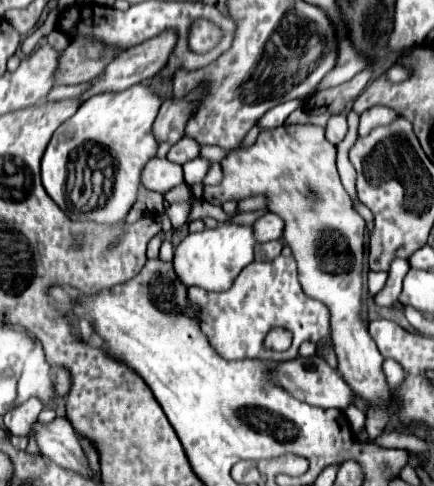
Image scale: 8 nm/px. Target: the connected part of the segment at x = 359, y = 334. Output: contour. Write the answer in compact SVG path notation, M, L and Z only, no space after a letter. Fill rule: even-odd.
M290 124L270 132L260 132L258 140L250 148L232 150L222 160L222 182L218 186L204 186L204 200L210 204L224 204L228 200L242 200L248 196L264 194L268 196L268 210L278 214L284 220L284 240L292 248L292 254L298 262L300 284L312 300L326 304L330 310L330 336L338 356L338 368L346 378L346 384L366 402L372 404L366 418L366 432L369 442L382 432L388 422L384 402L388 400L382 374L382 354L374 344L368 328L362 320L362 282L364 282L364 228L366 222L362 216L352 212L350 196L346 194L338 170L336 170L336 146L330 144L324 136L322 126L302 126Z

